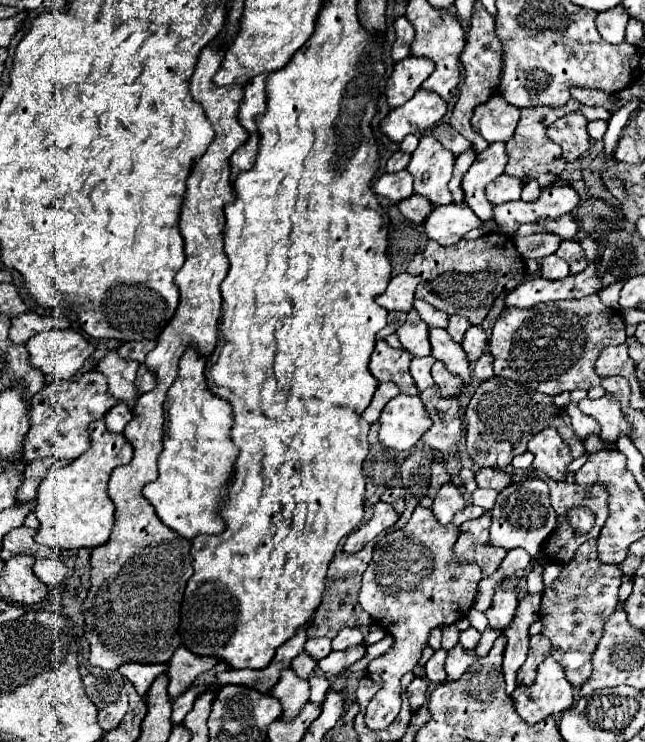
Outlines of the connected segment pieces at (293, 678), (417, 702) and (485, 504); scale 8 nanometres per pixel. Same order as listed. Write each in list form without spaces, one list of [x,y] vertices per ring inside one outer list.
[[[287,667],[281,673],[281,679],[277,681],[277,685],[271,689],[271,695],[275,695],[283,705],[283,717],[281,719],[289,721],[309,701],[309,681],[297,677],[297,673],[293,673],[293,669]]]
[[[415,677],[409,687],[407,687],[407,697],[409,697],[409,703],[411,703],[411,709],[417,711],[423,703],[425,703],[425,695],[427,695],[427,687],[429,687],[429,681],[425,677]]]
[[[477,489],[473,495],[471,495],[471,501],[473,505],[479,505],[483,509],[491,509],[495,505],[495,499],[497,499],[497,491],[493,489]]]

